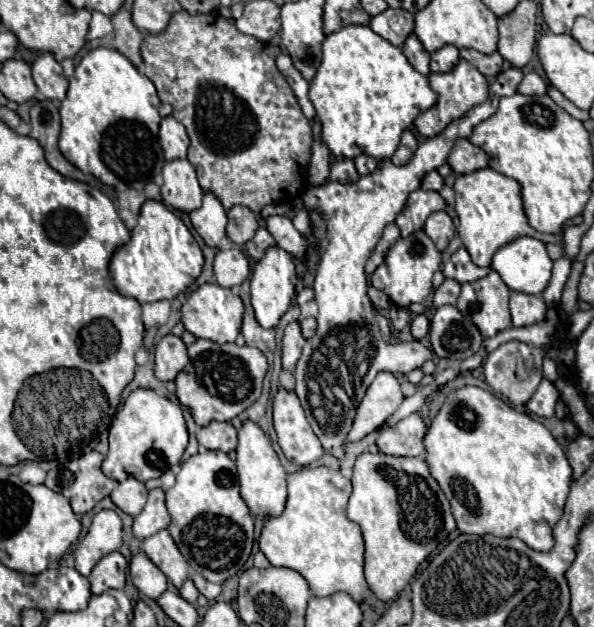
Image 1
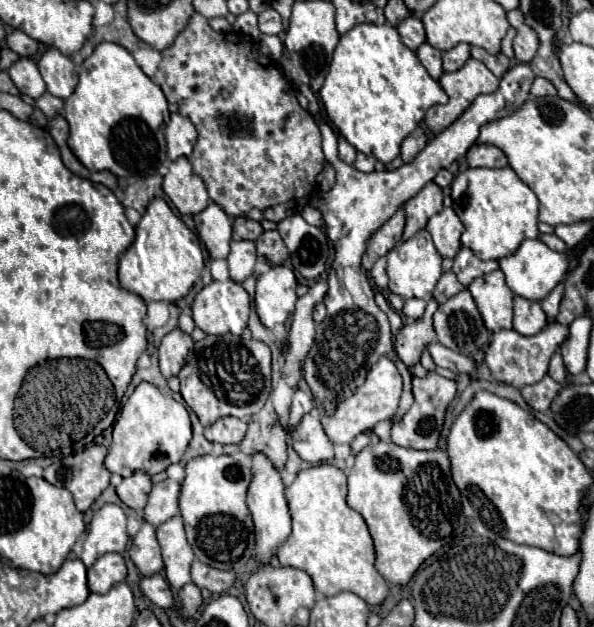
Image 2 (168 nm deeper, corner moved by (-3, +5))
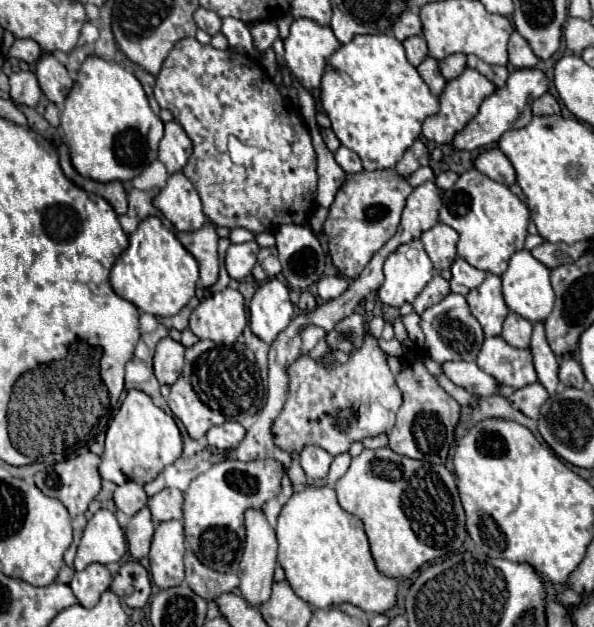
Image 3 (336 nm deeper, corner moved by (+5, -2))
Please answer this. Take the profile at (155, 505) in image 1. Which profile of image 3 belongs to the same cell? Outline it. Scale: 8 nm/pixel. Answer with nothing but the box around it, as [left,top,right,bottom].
[148,489,184,525]

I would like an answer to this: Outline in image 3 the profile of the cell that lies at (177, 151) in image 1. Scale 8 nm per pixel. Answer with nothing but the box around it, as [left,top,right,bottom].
[158,121,192,173]

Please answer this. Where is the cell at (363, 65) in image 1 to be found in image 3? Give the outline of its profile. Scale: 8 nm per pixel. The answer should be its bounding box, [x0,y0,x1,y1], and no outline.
[320,33,440,171]

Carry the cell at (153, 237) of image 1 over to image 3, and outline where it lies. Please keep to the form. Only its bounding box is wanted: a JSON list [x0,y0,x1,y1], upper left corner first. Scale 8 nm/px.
[110,217,196,317]

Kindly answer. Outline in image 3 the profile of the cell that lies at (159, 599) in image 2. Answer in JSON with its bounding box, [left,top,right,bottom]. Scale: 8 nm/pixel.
[110,561,150,609]

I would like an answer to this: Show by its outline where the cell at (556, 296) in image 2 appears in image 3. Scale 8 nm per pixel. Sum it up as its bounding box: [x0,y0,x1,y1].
[530,323,558,395]

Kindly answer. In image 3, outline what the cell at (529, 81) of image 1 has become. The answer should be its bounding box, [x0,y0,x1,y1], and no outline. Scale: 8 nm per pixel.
[532,93,560,115]

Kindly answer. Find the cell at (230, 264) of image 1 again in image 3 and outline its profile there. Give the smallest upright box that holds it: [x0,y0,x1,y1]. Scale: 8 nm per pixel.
[226,241,260,281]

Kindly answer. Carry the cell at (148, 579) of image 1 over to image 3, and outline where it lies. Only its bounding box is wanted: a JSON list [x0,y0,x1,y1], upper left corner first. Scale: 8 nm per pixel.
[126,507,154,559]

